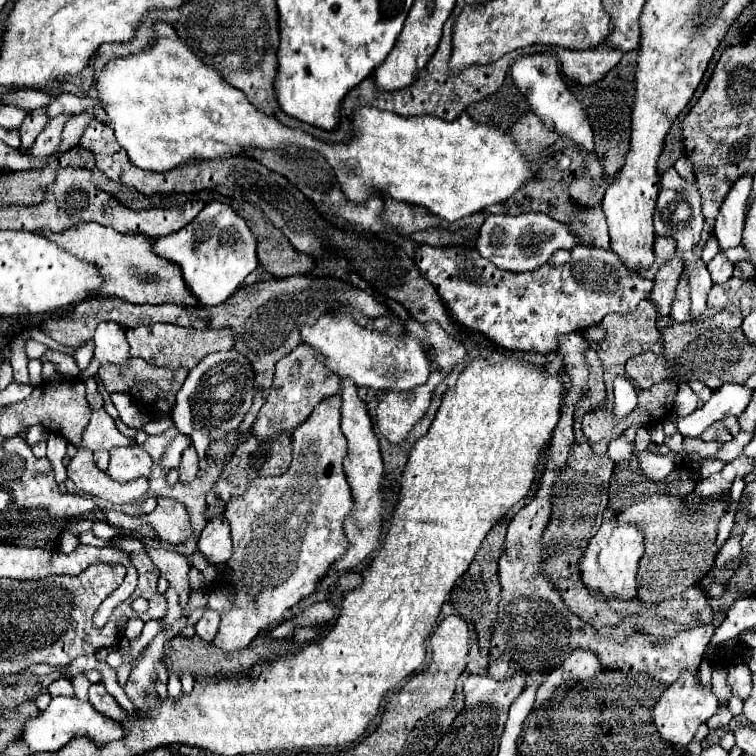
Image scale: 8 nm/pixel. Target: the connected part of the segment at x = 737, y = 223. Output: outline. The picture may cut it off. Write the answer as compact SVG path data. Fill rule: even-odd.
M744 175L732 185L732 191L728 191L726 199L722 201L714 225L714 235L722 249L740 245L750 191L752 191L752 175Z

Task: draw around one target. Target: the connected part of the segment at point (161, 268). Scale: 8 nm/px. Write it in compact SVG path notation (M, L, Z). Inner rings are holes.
M80 223L70 231L64 233L44 233L50 241L60 245L62 249L92 261L100 267L100 275L104 279L104 291L106 297L118 297L128 303L148 303L148 305L196 305L196 299L190 297L192 293L186 289L182 273L178 265L158 257L152 251L152 239L142 235L122 235L114 231L112 227L104 227L98 223Z

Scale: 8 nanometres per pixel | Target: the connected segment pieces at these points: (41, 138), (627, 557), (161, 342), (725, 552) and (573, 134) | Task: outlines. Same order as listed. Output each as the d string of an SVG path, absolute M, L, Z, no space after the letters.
M58 115L58 117L50 119L46 129L40 131L40 135L36 137L34 145L30 149L30 155L34 155L34 157L48 157L50 153L54 153L58 143L60 143L60 133L64 129L64 123L68 119L70 119L70 115Z
M606 509L600 529L590 539L588 549L580 561L582 579L588 585L588 589L598 591L602 597L622 597L622 599L636 597L638 589L636 573L642 555L644 555L644 527L626 523L620 525L618 515L614 515L612 509Z
M152 323L142 325L136 329L126 331L126 339L130 345L130 355L140 357L156 367L168 367L168 369L194 369L208 353L216 351L228 351L232 349L232 331L230 329L184 329L178 325L168 323Z
M728 537L726 541L724 541L724 545L722 545L722 549L720 549L720 553L718 553L718 557L716 557L716 565L722 565L724 561L728 561L728 559L734 559L738 553L740 553L740 539L742 537Z
M542 53L542 55L520 57L512 65L512 71L510 73L512 73L512 79L514 79L516 87L526 97L530 109L544 121L544 125L548 129L558 131L560 135L572 139L574 143L582 143L582 147L586 147L586 151L592 151L594 149L594 137L592 137L590 123L588 123L588 119L586 119L580 103L576 101L576 97L564 85L554 55Z

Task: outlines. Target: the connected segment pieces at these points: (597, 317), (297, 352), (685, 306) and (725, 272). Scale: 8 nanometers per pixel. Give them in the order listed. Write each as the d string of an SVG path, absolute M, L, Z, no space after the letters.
M420 245L416 249L416 265L424 279L428 279L442 301L454 311L456 321L476 333L486 335L498 347L506 351L534 351L544 357L552 357L558 351L558 337L574 331L584 331L590 325L600 323L608 313L628 313L650 293L652 281L642 279L636 271L626 269L614 251L596 247L574 247L572 259L566 265L552 267L542 265L528 273L508 273L496 269L488 259L480 257L474 247L432 247Z
M302 343L284 359L278 361L266 403L262 405L258 419L252 425L252 435L262 441L274 441L274 437L280 437L282 433L292 433L298 425L302 425L310 417L310 413L320 401L336 393L340 393L338 375L334 375L320 361L320 357L316 357L316 353L312 353L312 349Z
M686 275L680 277L680 283L676 287L676 297L672 301L672 313L670 313L670 317L674 321L688 321L690 319L690 293L688 293Z
M716 255L716 257L708 263L708 271L710 271L714 283L726 283L726 281L732 277L734 265L732 265L724 255Z

